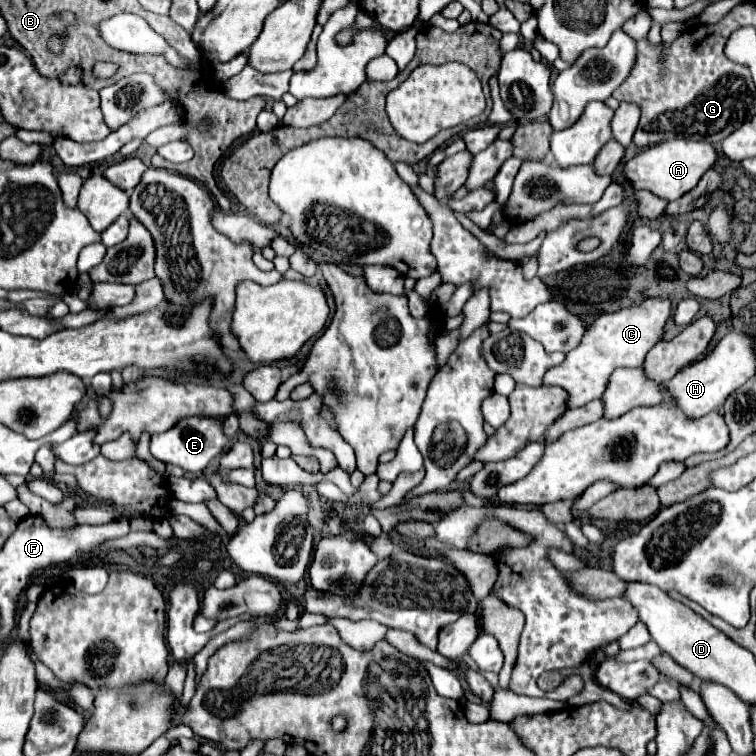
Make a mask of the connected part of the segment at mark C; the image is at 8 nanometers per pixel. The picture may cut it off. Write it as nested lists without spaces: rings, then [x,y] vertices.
[[[647,298],[631,308],[599,316],[593,322],[593,326],[589,326],[589,334],[585,334],[581,344],[565,356],[565,362],[545,374],[545,384],[565,388],[569,392],[571,408],[585,406],[591,400],[601,398],[609,382],[609,376],[617,366],[641,366],[645,362],[647,352],[657,342],[663,340],[669,316],[671,316],[669,298]]]

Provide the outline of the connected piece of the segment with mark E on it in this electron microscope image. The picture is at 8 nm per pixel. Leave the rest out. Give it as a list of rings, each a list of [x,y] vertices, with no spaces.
[[[203,416],[181,418],[167,432],[153,434],[153,438],[151,438],[151,454],[165,464],[181,466],[185,472],[205,470],[207,464],[215,456],[223,454],[225,446],[227,446],[227,436],[221,432],[221,420],[211,420],[211,418],[203,418]]]

